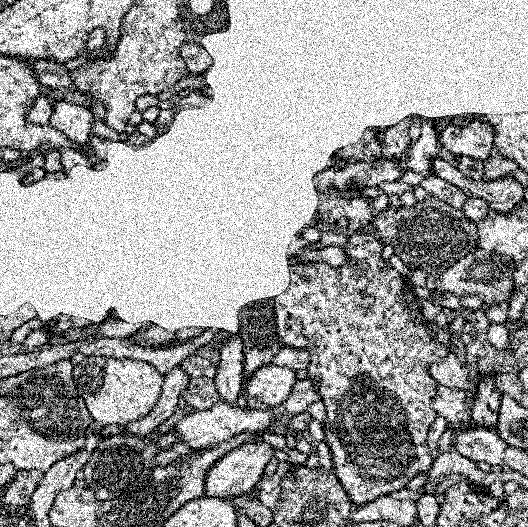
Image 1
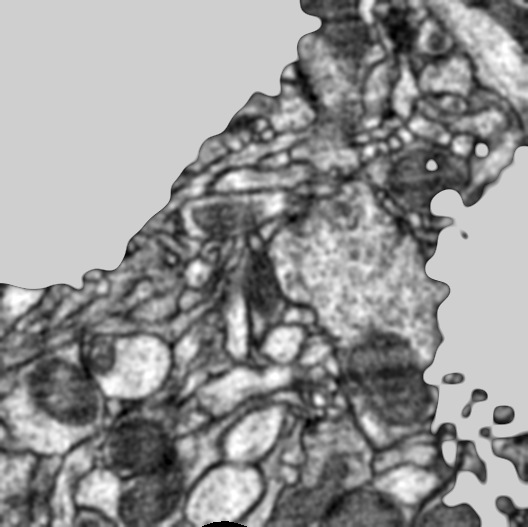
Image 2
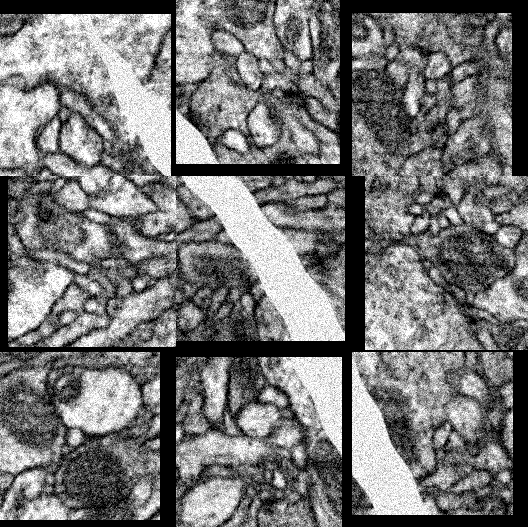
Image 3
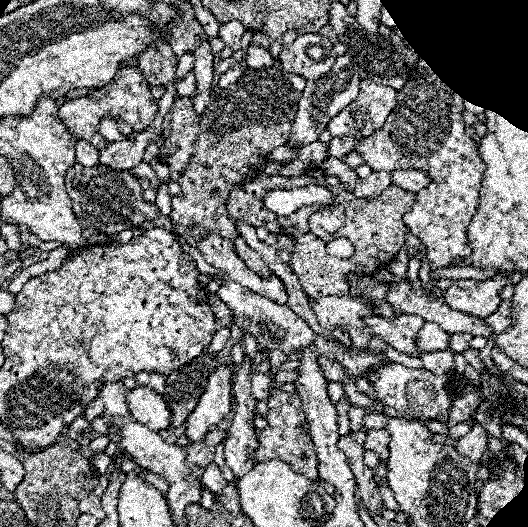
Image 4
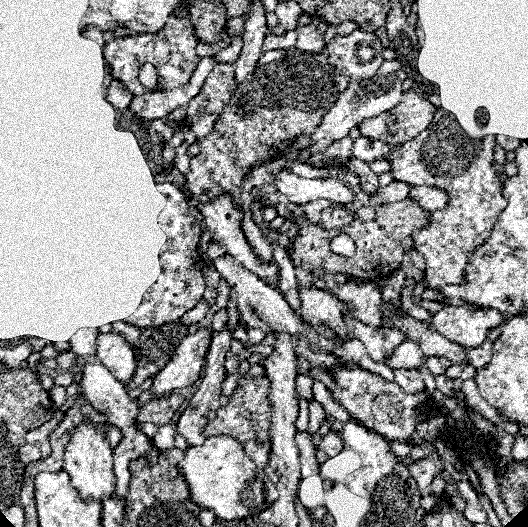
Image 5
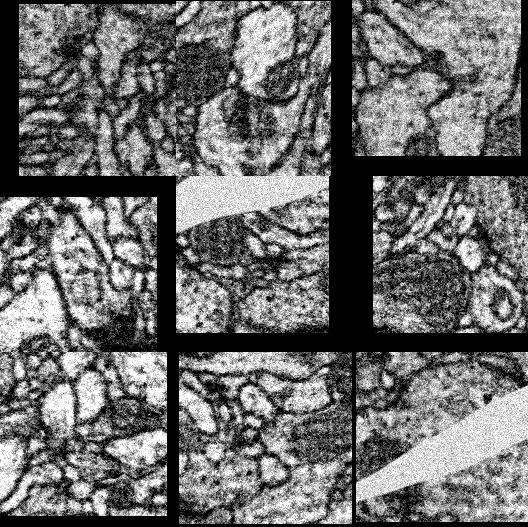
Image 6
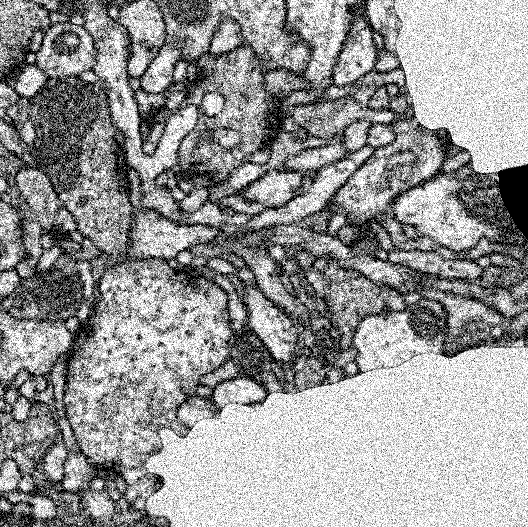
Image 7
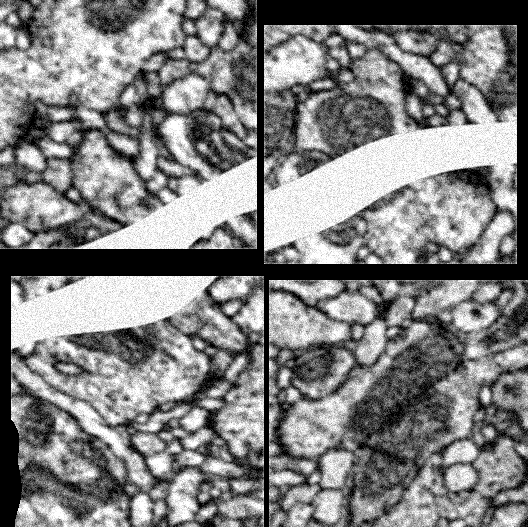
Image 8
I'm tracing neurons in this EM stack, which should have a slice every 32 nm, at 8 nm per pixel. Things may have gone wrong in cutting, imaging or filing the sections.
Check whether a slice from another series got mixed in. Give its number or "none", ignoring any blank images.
8

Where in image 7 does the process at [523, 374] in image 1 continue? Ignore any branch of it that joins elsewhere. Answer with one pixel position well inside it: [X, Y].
[9, 476]

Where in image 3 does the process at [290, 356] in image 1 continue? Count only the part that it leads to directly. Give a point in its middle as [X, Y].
[272, 395]

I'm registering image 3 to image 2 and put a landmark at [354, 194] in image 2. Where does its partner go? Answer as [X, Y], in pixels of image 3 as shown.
[403, 259]

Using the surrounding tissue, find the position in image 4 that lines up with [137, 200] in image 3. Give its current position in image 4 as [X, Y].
[387, 326]

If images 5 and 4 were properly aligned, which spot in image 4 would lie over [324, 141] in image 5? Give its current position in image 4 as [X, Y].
[297, 149]

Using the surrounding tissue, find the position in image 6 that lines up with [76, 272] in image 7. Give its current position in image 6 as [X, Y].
[233, 263]

